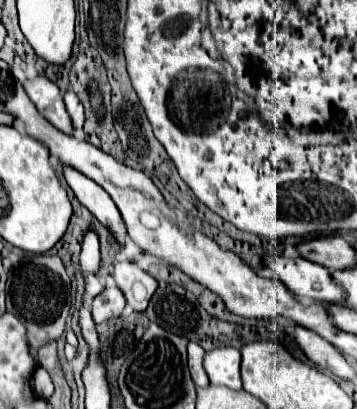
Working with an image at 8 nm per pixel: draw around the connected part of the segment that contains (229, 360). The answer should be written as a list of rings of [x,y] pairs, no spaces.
[[[215,347],[205,355],[205,371],[213,385],[225,385],[229,389],[241,389],[239,377],[241,353],[235,347]]]

